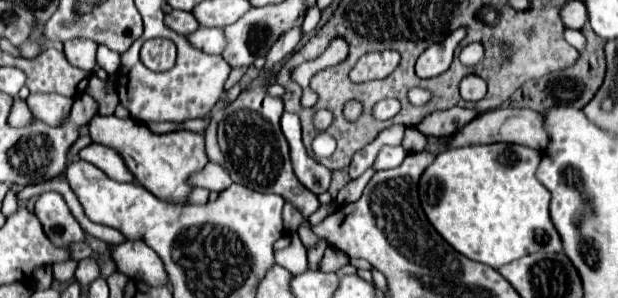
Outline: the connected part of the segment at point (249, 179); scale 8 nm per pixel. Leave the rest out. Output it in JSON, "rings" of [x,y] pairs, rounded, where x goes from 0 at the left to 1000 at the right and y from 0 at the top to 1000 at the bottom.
{"rings":[[[474,94],[464,114],[458,114],[448,134],[448,148],[442,148],[435,181],[429,188],[429,221],[422,228],[419,255],[387,315],[387,329],[377,349],[364,362],[361,396],[354,403],[351,463],[354,463],[358,510],[364,523],[361,557],[371,577],[377,611],[393,617],[413,644],[451,651],[461,664],[461,678],[471,678],[487,705],[487,718],[494,725],[494,745],[484,758],[484,799],[490,826],[500,839],[500,832],[510,832],[516,812],[516,799],[497,758],[497,732],[516,698],[516,671],[506,644],[497,644],[497,631],[484,617],[474,577],[471,530],[468,530],[468,483],[451,423],[451,396],[458,383],[458,336],[432,315],[432,289],[439,282],[435,268],[439,268],[442,221],[451,215],[458,195],[464,195],[477,168],[484,134],[487,134],[487,94]]]}

